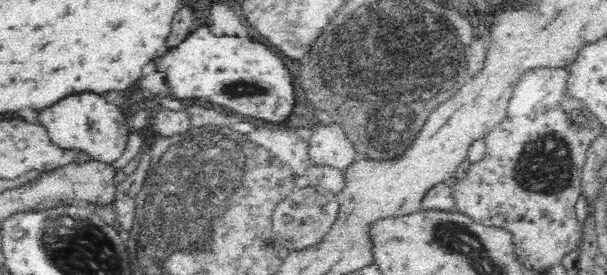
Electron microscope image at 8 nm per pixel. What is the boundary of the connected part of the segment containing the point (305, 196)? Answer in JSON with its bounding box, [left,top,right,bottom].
[272,191,338,251]

